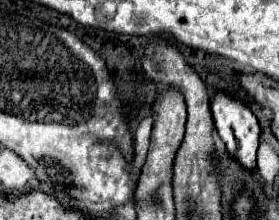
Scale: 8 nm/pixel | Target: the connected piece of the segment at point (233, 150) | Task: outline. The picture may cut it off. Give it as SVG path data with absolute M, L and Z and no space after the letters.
M215 90L211 96L211 112L215 128L225 142L229 154L247 170L255 170L261 134L255 114L245 104L221 90Z

